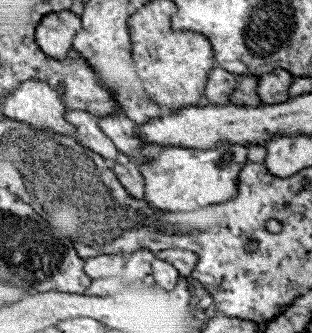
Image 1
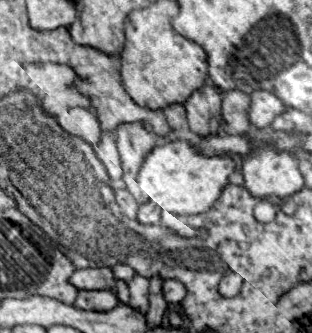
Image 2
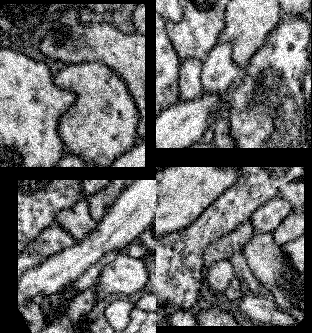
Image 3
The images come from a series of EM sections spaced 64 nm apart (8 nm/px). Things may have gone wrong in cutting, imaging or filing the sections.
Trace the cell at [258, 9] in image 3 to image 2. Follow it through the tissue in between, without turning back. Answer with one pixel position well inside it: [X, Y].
[50, 86]

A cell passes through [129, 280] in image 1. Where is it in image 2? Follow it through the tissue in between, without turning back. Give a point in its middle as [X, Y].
[123, 273]

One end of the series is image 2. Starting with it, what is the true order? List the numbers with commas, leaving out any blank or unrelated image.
2, 1, 3

